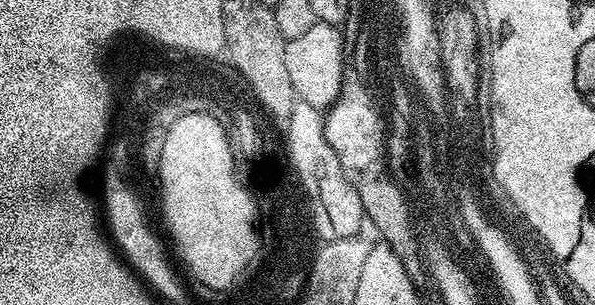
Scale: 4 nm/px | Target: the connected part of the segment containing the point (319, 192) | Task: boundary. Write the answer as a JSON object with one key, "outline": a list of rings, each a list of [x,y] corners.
{"outline":[[[299,104],[288,118],[287,125],[290,126],[286,129],[286,149],[290,152],[290,161],[294,164],[303,187],[310,192],[308,205],[312,210],[312,225],[317,236],[319,233],[323,242],[359,236],[363,232],[365,209],[355,188],[345,178],[336,153],[326,142],[323,110]]]}

